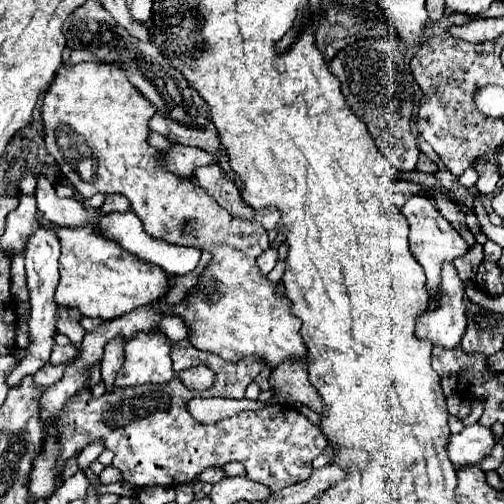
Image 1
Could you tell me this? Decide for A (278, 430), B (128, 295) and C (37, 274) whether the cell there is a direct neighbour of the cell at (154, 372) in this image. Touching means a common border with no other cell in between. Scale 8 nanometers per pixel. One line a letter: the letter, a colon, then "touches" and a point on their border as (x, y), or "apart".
A: touches (145, 384)
B: apart
C: apart

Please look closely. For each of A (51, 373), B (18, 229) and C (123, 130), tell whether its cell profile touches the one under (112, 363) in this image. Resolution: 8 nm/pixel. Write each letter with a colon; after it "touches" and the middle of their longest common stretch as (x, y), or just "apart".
A: apart
B: apart
C: touches (107, 342)

